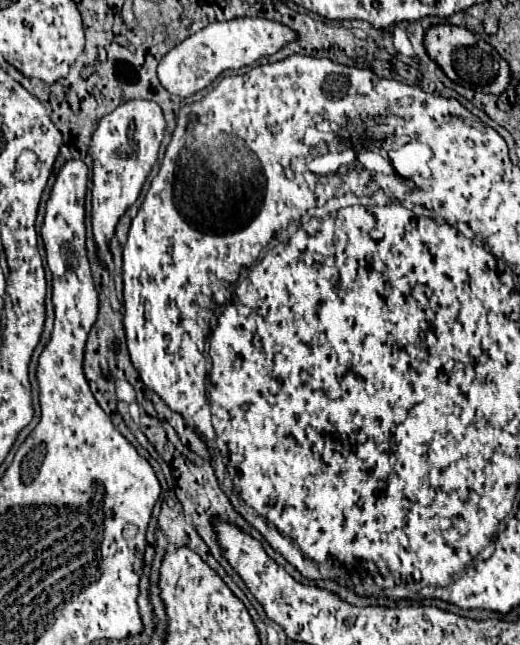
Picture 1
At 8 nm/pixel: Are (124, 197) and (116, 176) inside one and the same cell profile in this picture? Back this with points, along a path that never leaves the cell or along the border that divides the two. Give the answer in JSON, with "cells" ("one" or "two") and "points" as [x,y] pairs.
{"cells":"one","points":[[124,198],[118,202]]}

